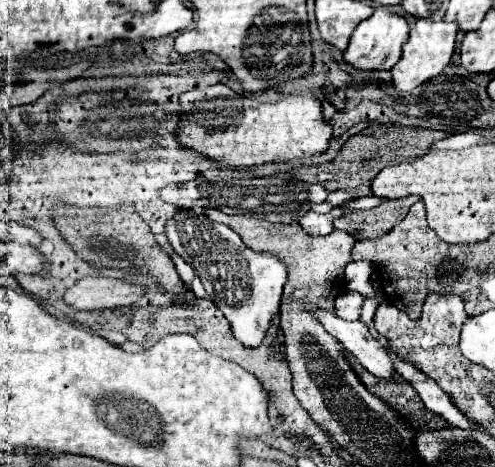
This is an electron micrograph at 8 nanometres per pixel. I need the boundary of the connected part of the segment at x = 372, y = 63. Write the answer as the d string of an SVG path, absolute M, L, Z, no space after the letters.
M377 7L375 13L361 21L351 37L351 45L343 53L343 59L359 71L389 71L401 59L401 47L409 37L409 25L403 17L389 13L387 7Z

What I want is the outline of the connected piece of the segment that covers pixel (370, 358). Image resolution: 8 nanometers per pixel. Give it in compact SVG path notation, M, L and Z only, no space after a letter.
M311 309L311 313L321 321L321 325L351 353L357 361L375 377L391 379L395 375L395 365L389 357L385 345L371 337L369 329L361 321L343 321L329 311Z

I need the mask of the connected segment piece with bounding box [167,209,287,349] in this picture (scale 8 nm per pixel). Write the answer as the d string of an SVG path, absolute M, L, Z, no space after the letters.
M193 209L179 211L167 223L167 237L171 247L199 275L207 295L231 325L233 337L247 349L259 347L271 327L271 319L279 313L281 293L287 281L285 265L279 259L247 249L235 231Z

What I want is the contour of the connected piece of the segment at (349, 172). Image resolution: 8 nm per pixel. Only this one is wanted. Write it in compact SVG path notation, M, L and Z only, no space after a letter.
M391 123L379 125L369 135L359 133L355 137L351 137L339 151L337 159L333 159L325 165L317 165L317 167L297 167L295 177L303 179L303 181L319 183L327 191L347 191L351 195L365 197L365 195L371 195L371 181L383 167L421 157L425 151L431 149L431 145L435 141L439 141L443 137L449 137L449 133L431 131L431 129L415 129L415 127L399 127L399 125L391 125Z

